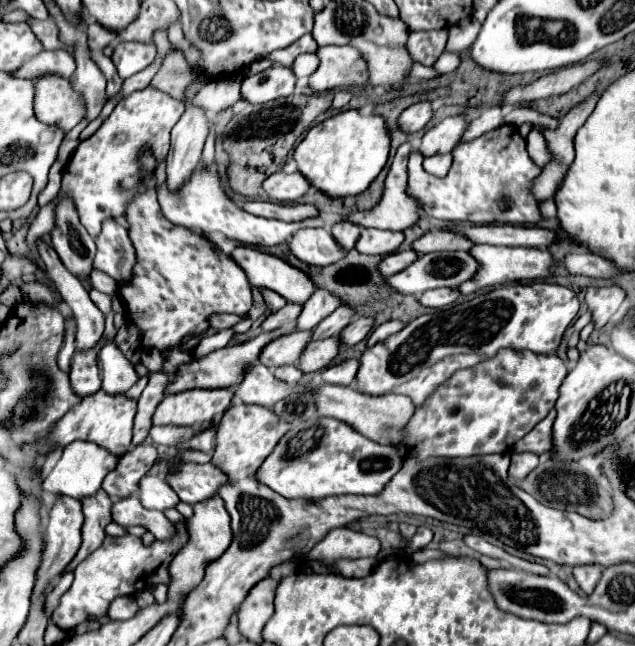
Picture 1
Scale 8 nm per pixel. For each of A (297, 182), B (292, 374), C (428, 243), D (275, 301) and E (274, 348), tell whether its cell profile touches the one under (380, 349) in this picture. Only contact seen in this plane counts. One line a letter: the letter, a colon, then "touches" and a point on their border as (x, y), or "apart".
A: apart
B: apart
C: apart
D: apart
E: apart

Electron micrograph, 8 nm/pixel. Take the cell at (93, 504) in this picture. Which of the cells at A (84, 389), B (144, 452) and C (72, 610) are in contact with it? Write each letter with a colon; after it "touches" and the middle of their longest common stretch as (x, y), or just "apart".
A: apart
B: touches (108, 494)
C: touches (89, 554)

